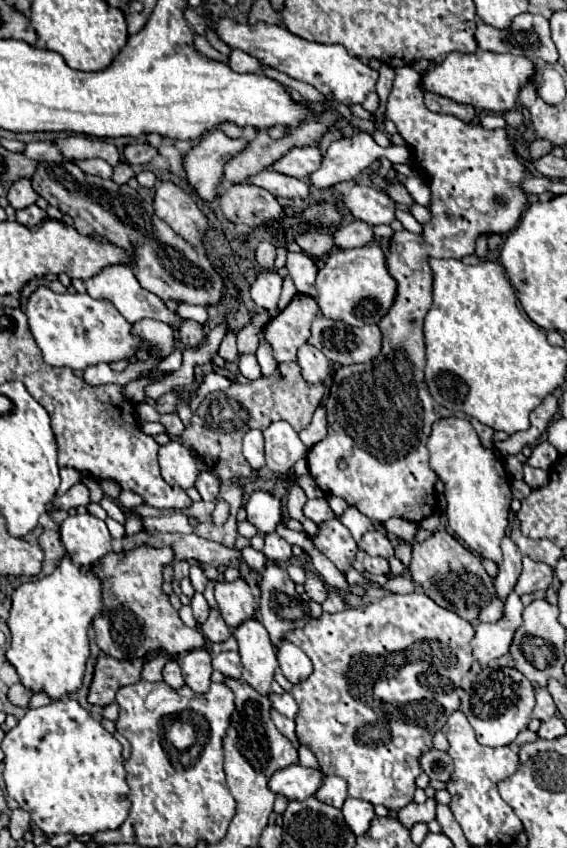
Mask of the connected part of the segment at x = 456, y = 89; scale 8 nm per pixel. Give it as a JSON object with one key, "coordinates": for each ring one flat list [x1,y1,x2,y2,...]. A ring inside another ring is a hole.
{"coordinates":[[477,50,473,54,449,54,423,76,423,90,447,96,455,102,471,104,477,110,505,114,515,108,519,90,533,80,535,72,537,64,531,58,515,54,495,54,487,50]]}

